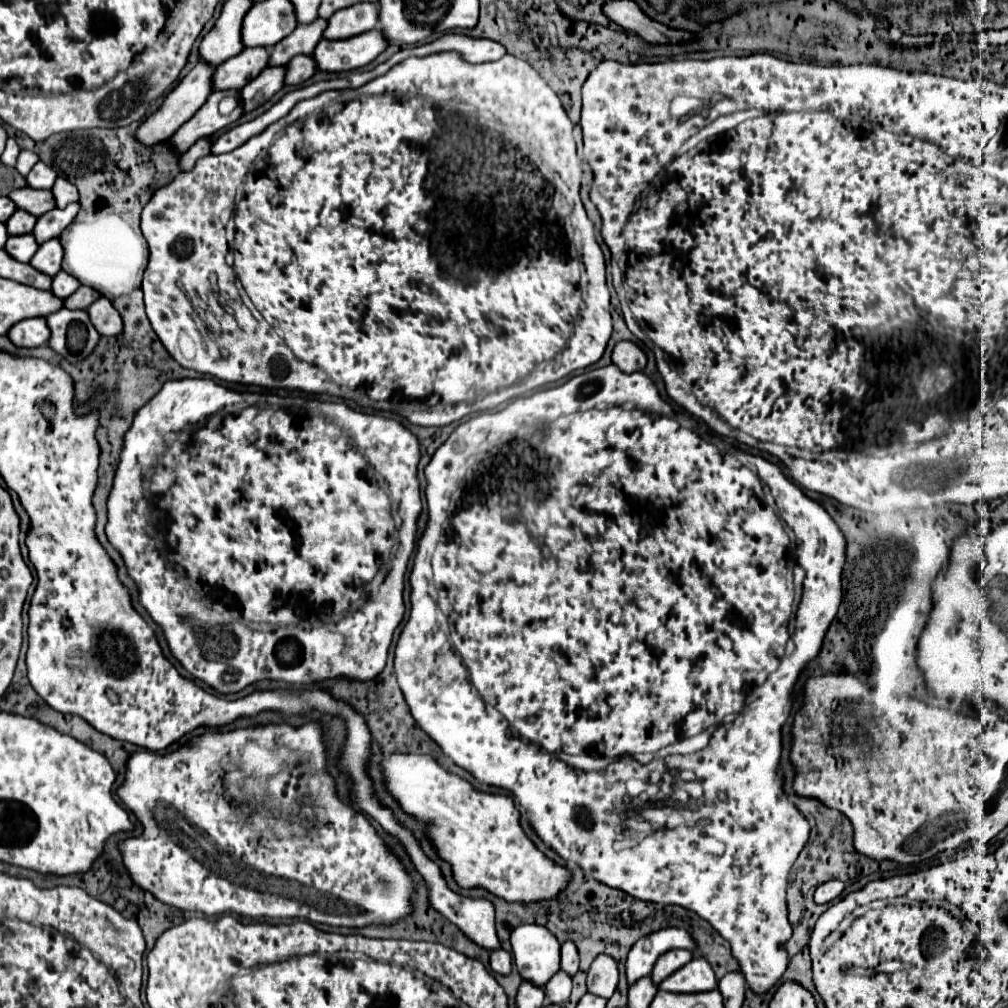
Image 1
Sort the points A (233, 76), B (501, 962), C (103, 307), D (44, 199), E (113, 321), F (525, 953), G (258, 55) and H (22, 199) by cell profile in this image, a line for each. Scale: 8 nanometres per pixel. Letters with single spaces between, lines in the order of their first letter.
A G
B
C E
D H
F

